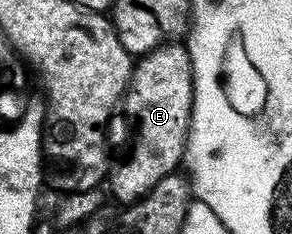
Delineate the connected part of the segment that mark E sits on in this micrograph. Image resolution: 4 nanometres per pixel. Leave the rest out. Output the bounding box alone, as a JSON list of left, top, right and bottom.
[106,41,192,205]

